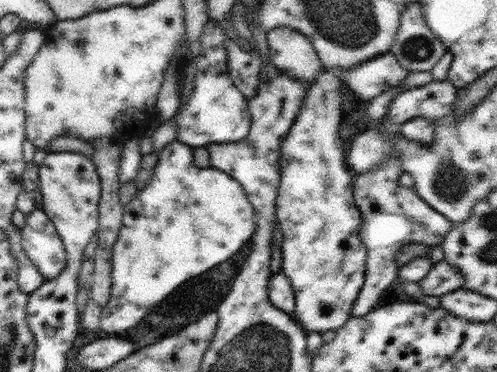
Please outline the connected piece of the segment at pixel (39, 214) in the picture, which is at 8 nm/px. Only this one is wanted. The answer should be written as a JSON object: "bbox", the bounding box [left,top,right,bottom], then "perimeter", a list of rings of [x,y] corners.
{"bbox":[20,207,68,281],"perimeter":[[[36,207],[32,213],[26,215],[20,235],[22,235],[22,249],[24,249],[26,257],[36,265],[36,269],[44,275],[44,279],[54,281],[56,277],[60,277],[68,259],[66,259],[66,249],[62,245],[62,239],[58,235],[54,223],[48,219],[48,215]]]}

